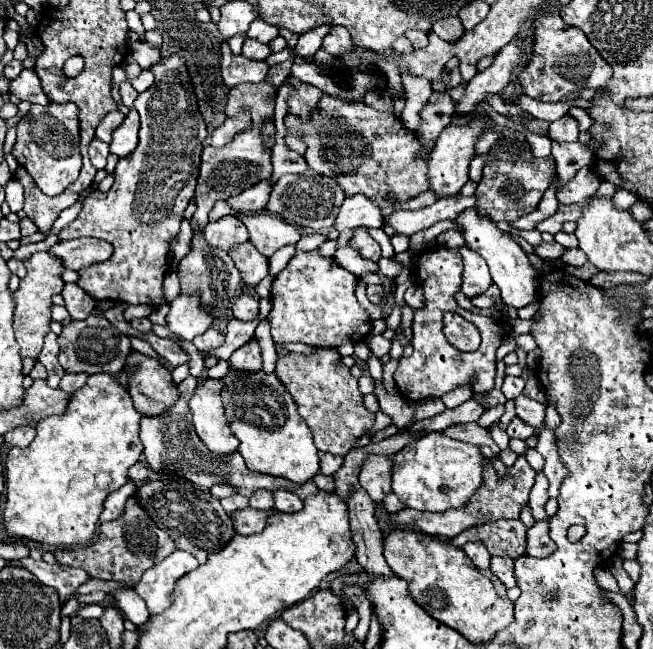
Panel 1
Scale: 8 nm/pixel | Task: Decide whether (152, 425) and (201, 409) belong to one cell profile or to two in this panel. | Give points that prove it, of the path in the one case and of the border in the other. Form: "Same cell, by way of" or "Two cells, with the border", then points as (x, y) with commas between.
Two cells, with the border (198, 383), (193, 396), (189, 400), (192, 423), (197, 436), (214, 453), (227, 455), (238, 451)

